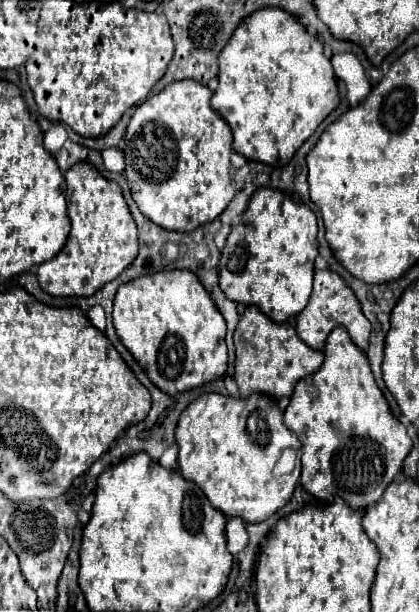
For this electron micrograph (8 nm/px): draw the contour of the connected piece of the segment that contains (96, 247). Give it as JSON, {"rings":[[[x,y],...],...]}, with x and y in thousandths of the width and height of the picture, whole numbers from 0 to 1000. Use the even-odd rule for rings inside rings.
{"rings":[[[189,265],[169,271],[155,284],[155,301],[160,301],[160,346],[169,359],[169,379],[155,405],[126,425],[112,425],[88,438],[88,458],[93,467],[122,484],[222,484],[236,471],[274,458],[303,435],[317,431],[327,418],[327,369],[294,327],[284,301],[251,294],[222,268]]]}

